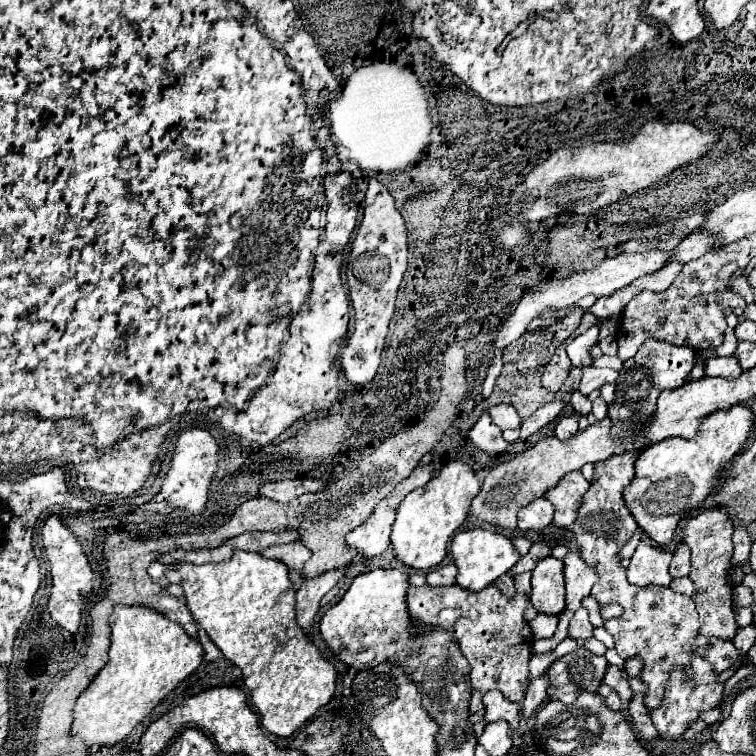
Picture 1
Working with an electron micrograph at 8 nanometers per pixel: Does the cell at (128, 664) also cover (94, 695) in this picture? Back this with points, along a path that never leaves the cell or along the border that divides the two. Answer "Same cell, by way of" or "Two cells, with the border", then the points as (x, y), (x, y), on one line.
Same cell, by way of (113, 679)

